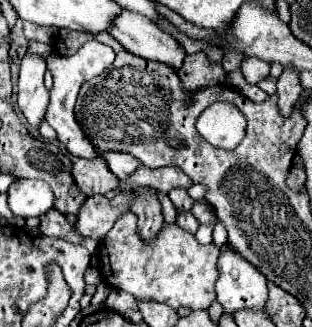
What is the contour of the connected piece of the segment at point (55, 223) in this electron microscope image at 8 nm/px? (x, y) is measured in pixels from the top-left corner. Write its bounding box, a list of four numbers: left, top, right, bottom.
[39,210,81,242]

